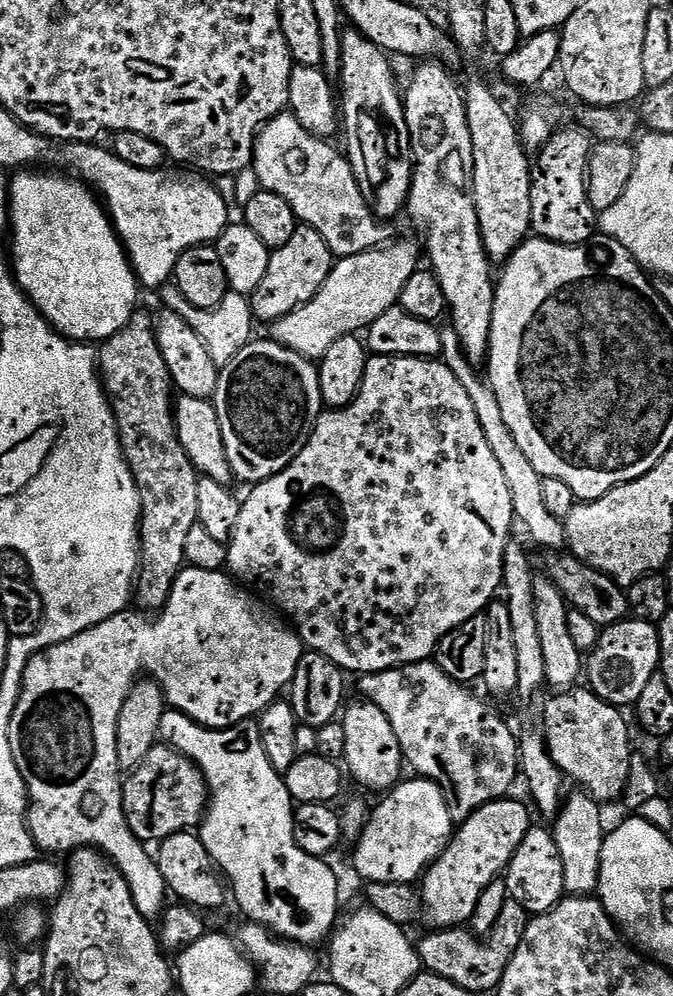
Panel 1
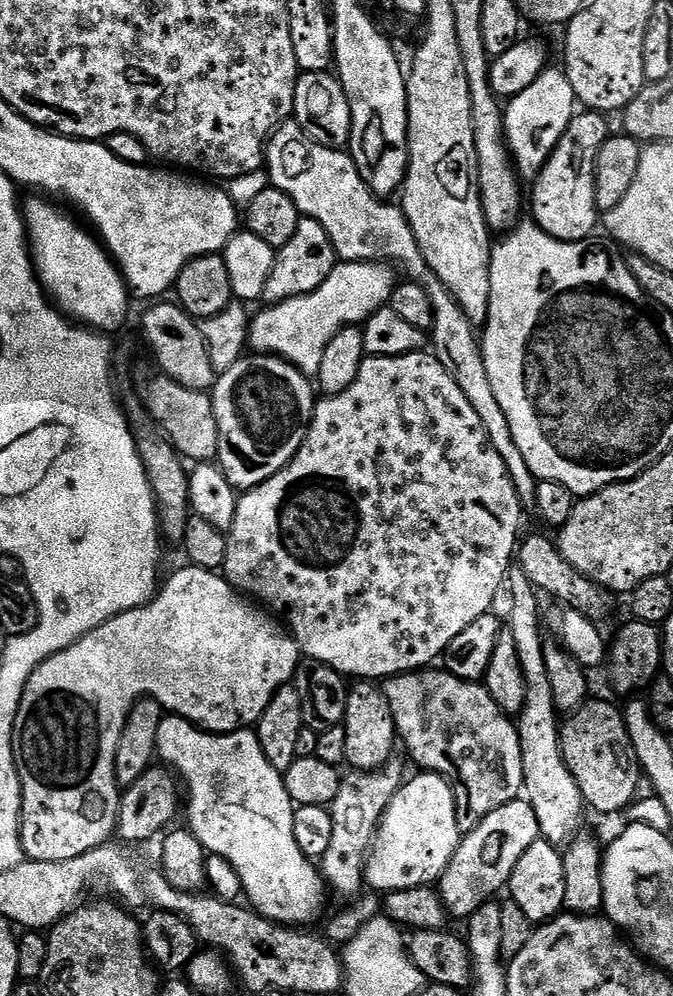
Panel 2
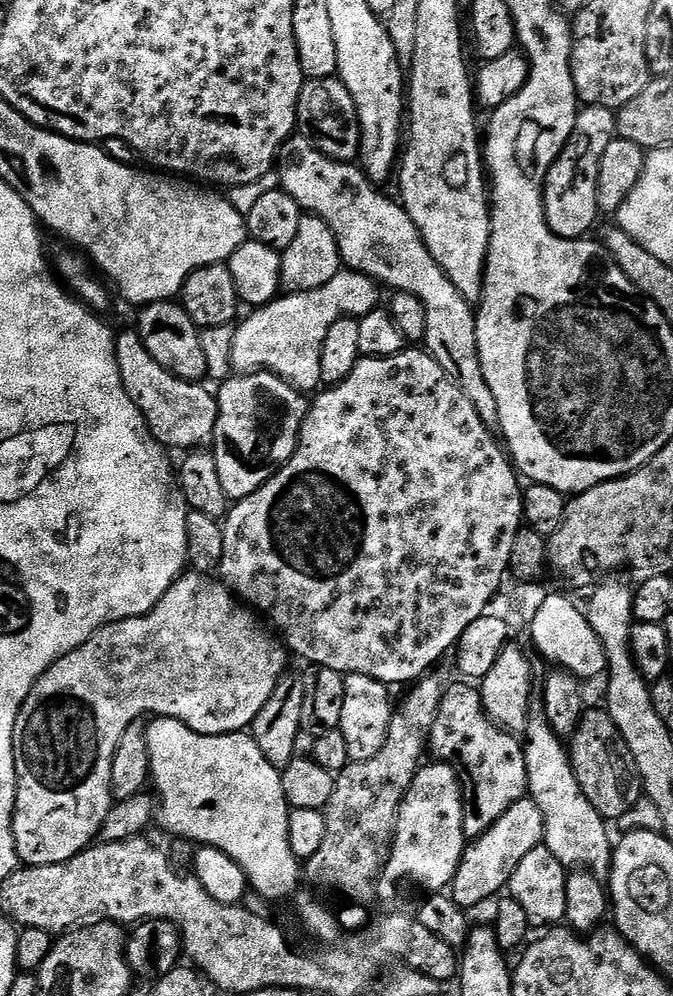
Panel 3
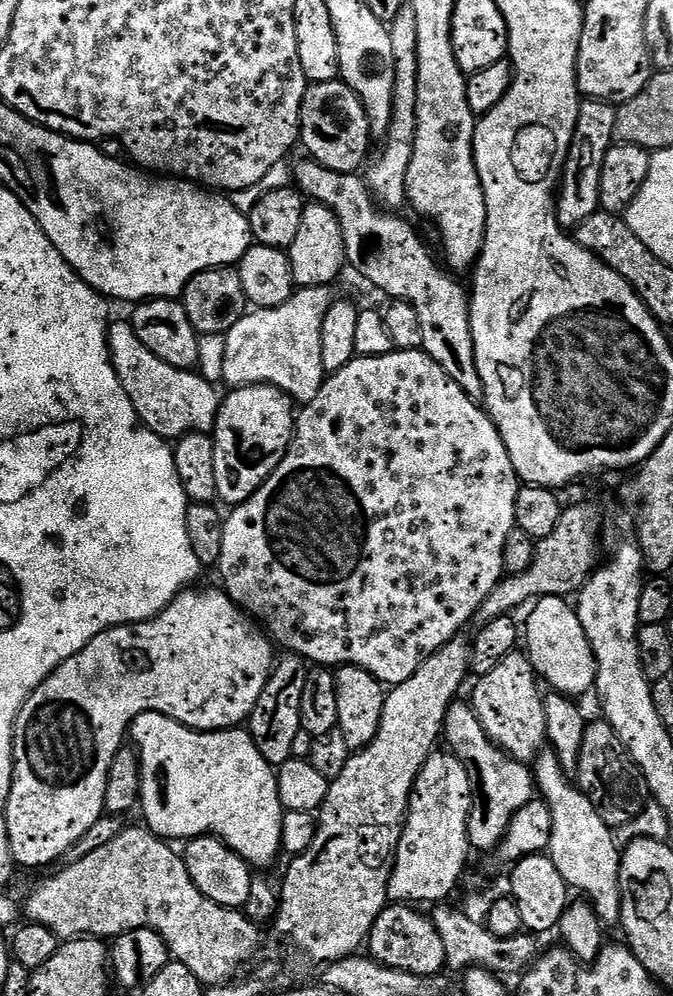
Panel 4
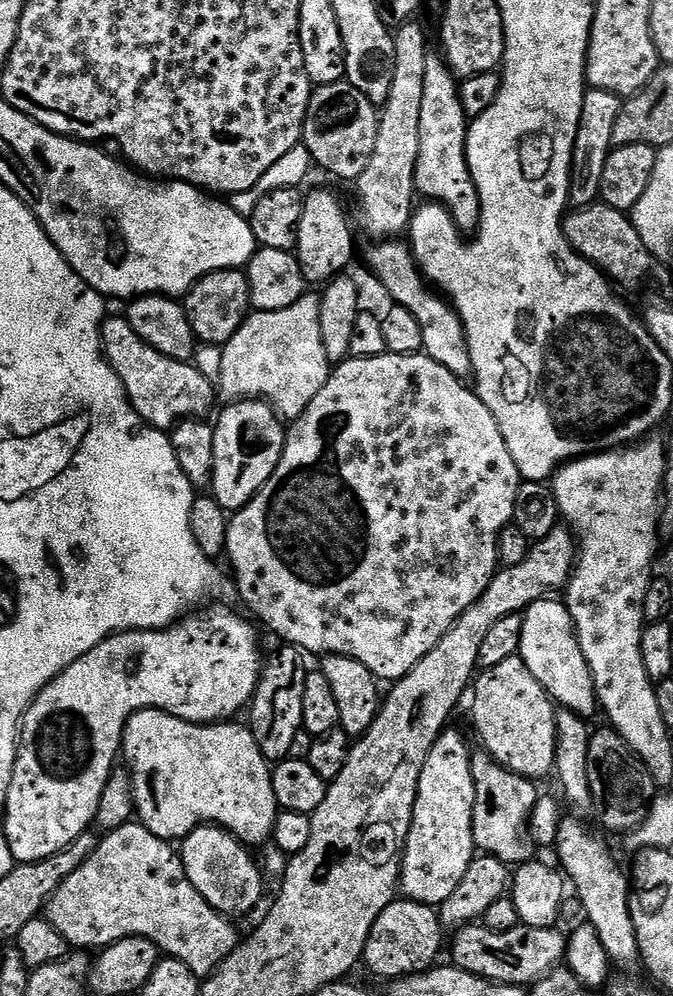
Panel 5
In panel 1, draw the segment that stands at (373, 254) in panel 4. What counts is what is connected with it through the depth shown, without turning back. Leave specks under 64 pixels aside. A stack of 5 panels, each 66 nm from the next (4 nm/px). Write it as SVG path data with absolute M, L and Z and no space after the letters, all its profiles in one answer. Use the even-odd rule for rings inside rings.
M285 110L261 128L260 135L256 138L256 149L252 151L251 171L256 172L256 180L260 183L257 185L263 191L278 194L278 198L286 198L286 202L290 202L290 210L294 210L297 221L303 227L318 230L318 234L326 238L326 246L330 246L333 257L353 256L381 247L389 239L389 225L372 213L371 206L354 178L347 155L343 151L335 152L332 146L327 140L311 136L302 122L298 122L291 111ZM448 326L440 333L442 338L442 350L440 356L444 365L452 371L454 378L462 382L466 389L466 394L470 394L470 402L474 402L474 411L478 413L478 423L482 425L482 434L486 434L486 442L490 442L490 451L493 452L494 458L498 458L502 466L502 474L506 478L506 486L510 486L510 502L512 503L513 517L522 527L528 531L528 536L540 548L552 548L548 550L560 550L567 545L568 535L564 533L564 521L554 518L550 514L549 507L542 494L542 482L544 477L534 470L530 458L522 454L522 446L514 442L514 434L510 434L510 426L502 418L502 406L498 406L498 398L494 394L492 385L488 383L483 375L478 373L477 365L471 364L468 355L465 354L464 348L460 345L458 334Z

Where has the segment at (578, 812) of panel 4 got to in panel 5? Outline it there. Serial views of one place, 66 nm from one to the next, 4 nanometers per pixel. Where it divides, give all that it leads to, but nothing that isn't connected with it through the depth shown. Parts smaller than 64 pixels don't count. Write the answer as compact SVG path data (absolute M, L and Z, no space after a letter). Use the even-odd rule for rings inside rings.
M568 818L561 819L560 822L560 833L558 834L558 838L556 839L556 843L554 845L554 852L557 852L558 855L560 855L560 864L559 867L562 869L563 875L566 877L567 883L569 885L572 884L574 887L576 887L576 896L578 899L580 899L580 904L582 907L584 907L584 912L586 915L587 923L590 923L594 926L594 930L598 934L598 938L602 942L602 946L606 946L606 954L608 955L609 961L613 965L621 964L624 968L632 968L635 966L635 964L639 965L641 963L640 959L640 947L638 946L638 934L634 930L634 918L630 914L630 880L629 877L626 875L625 869L624 872L622 869L619 868L618 865L616 865L616 860L614 857L612 857L612 852L610 849L607 848L606 845L603 844L602 841L599 840L598 837L595 836L594 833L591 832L590 829L587 828L586 825L583 824L583 819L580 818L572 818L576 820L568 820Z

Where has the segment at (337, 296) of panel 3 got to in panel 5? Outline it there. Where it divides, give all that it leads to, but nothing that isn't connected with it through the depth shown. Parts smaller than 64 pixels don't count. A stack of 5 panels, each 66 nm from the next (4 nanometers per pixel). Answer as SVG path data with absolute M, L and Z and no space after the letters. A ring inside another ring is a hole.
M306 294L294 302L294 306L286 306L286 310L270 310L269 312L253 311L242 322L242 326L223 345L222 374L218 381L218 392L225 401L235 402L249 398L267 400L285 421L291 422L301 416L314 402L314 394L326 386L330 375L329 365L324 358L322 346L322 330L320 329L320 296Z

